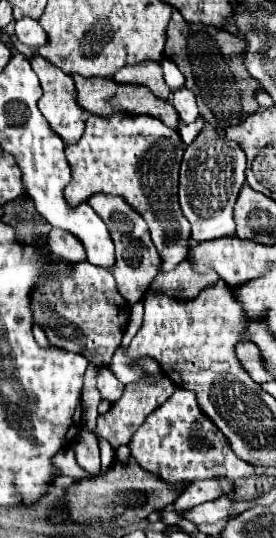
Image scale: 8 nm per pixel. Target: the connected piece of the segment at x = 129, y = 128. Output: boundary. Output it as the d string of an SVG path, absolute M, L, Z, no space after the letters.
M116 112L104 118L92 114L86 120L80 140L66 146L66 158L72 168L72 182L64 190L66 200L78 204L98 192L122 196L146 220L162 266L174 268L186 260L190 248L190 222L178 204L178 168L182 154L184 142L180 132L154 116Z

